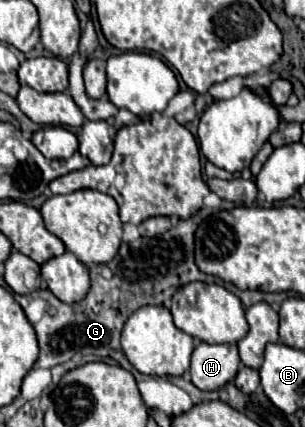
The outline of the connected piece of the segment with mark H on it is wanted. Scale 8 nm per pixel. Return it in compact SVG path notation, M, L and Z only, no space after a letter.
M199 342L191 356L191 382L199 390L219 390L235 378L239 368L237 344Z

